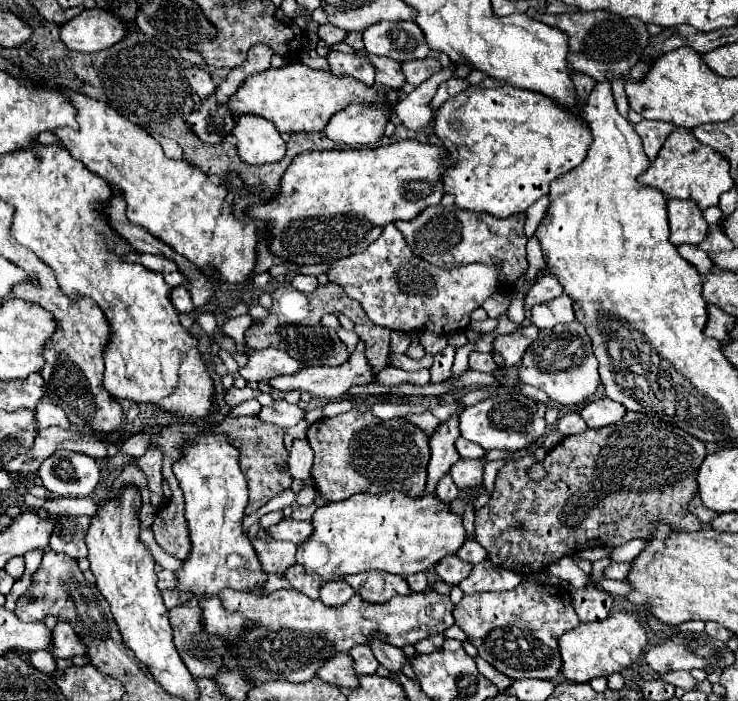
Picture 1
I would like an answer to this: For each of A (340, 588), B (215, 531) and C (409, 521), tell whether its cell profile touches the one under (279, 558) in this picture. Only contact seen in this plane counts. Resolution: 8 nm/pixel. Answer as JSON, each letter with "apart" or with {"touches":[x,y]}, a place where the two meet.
{"A":"apart","B":{"touches":[258,558]},"C":{"touches":[295,553]}}

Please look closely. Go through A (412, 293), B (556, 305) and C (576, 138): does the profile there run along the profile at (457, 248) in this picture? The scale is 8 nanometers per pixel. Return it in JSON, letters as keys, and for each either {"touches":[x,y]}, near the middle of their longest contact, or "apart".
{"A":{"touches":[444,267]},"B":"apart","C":{"touches":[480,212]}}

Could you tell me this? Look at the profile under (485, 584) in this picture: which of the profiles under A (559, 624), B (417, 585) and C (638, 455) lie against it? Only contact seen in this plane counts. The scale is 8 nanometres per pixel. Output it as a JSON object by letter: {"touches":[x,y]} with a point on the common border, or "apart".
{"A":{"touches":[493,590]},"B":"apart","C":{"touches":[504,568]}}

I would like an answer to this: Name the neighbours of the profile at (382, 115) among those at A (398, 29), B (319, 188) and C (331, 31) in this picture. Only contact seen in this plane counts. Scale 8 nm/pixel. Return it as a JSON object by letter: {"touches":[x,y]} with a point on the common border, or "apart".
{"A":"apart","B":{"touches":[364,146]},"C":"apart"}

